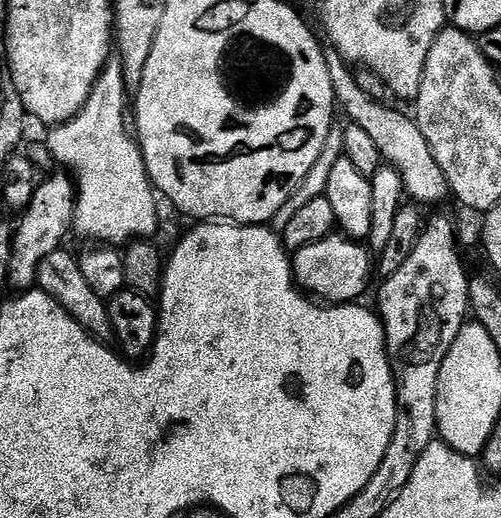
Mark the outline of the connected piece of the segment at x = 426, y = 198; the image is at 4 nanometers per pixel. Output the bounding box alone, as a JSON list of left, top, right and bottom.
[326,50,452,205]

